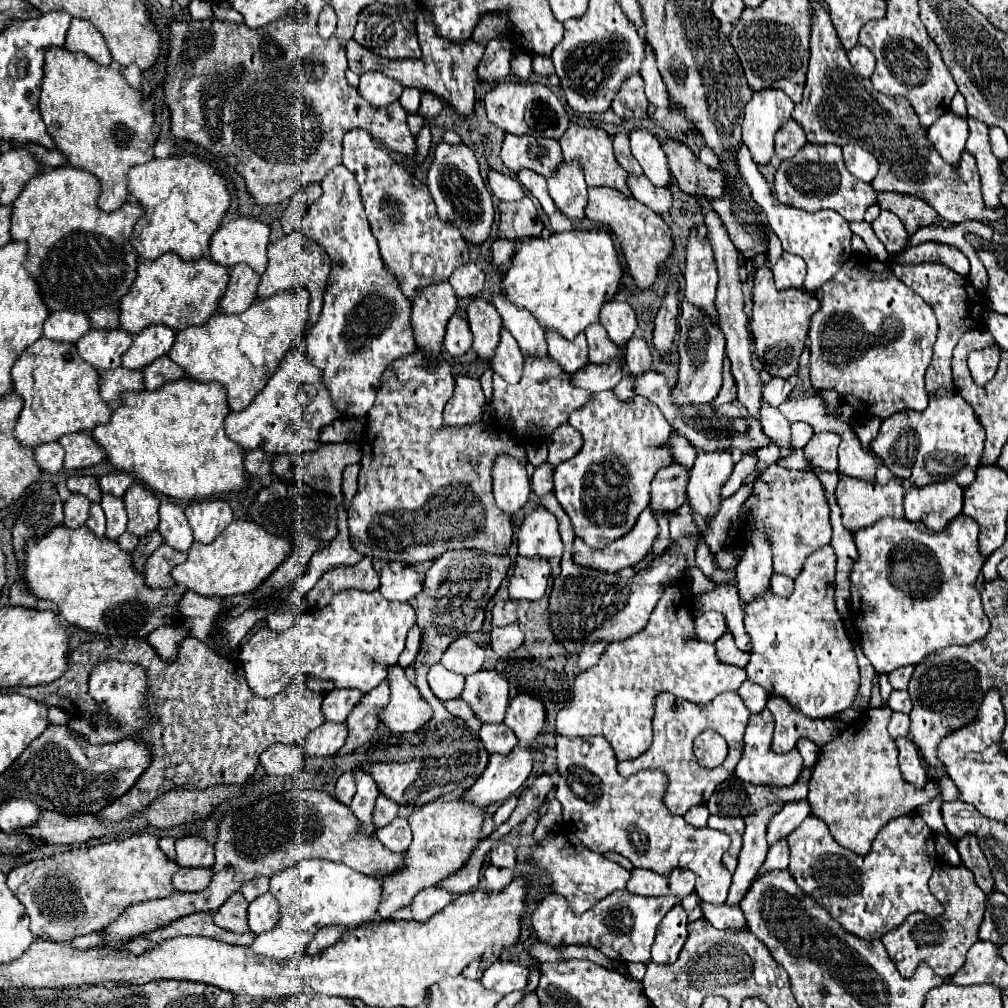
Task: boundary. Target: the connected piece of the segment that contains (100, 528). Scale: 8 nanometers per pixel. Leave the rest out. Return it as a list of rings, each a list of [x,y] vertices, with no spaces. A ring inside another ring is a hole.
[[[98,504],[90,506],[90,518],[86,522],[86,526],[96,534],[96,536],[104,536],[106,532],[106,516],[102,512],[102,508]]]

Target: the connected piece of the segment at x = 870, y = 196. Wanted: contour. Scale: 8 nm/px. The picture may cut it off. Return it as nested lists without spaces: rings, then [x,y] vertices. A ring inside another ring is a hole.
[[[806,144],[794,158],[780,162],[774,176],[774,194],[786,204],[806,212],[818,210],[834,210],[846,222],[862,222],[864,212],[876,204],[876,192],[868,182],[852,176],[842,160],[842,148],[834,144]]]

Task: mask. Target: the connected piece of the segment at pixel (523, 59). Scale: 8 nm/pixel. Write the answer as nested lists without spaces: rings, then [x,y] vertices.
[[[528,54],[512,56],[510,66],[512,66],[512,74],[520,80],[528,80],[528,76],[532,74],[532,58]]]

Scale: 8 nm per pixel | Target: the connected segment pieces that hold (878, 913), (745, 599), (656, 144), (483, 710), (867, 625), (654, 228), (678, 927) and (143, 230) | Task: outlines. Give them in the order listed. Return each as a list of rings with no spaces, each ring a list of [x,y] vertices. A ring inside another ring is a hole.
[[[918,812],[890,820],[878,832],[866,856],[842,848],[828,832],[828,826],[816,816],[806,818],[788,834],[788,844],[788,870],[796,884],[808,896],[814,896],[820,906],[830,908],[846,932],[862,940],[882,938],[914,912],[924,912],[934,918],[944,912],[944,906],[928,890],[928,880],[936,868],[936,844],[932,830]],[[832,900],[836,900],[834,908]]]
[[[752,532],[744,556],[736,568],[736,580],[740,588],[742,604],[752,602],[758,594],[764,594],[772,578],[772,550],[764,532]]]
[[[640,128],[630,132],[630,144],[634,158],[642,164],[642,170],[650,182],[656,186],[668,186],[670,170],[660,140],[652,132]]]
[[[480,670],[466,676],[462,698],[482,722],[502,722],[508,708],[508,682],[496,670]]]
[[[960,514],[940,536],[928,532],[924,524],[912,524],[906,518],[882,518],[854,534],[858,560],[850,570],[850,610],[860,636],[862,652],[878,674],[890,674],[902,666],[916,666],[930,652],[958,644],[968,646],[986,636],[990,622],[982,610],[980,592],[976,590],[984,558],[978,552],[978,524]]]
[[[588,188],[588,204],[584,208],[584,214],[592,222],[612,230],[612,234],[622,244],[626,264],[634,282],[638,284],[638,288],[650,288],[658,276],[660,264],[664,264],[672,252],[672,234],[666,222],[636,198],[628,198],[612,188]]]
[[[682,906],[672,908],[660,922],[656,940],[652,944],[652,962],[656,964],[674,964],[678,952],[682,950],[688,930],[686,930],[686,912]]]
[[[172,156],[166,160],[154,158],[148,164],[136,166],[128,174],[128,188],[130,194],[138,200],[138,204],[146,208],[146,216],[142,216],[142,220],[132,232],[132,246],[144,260],[156,260],[166,252],[176,252],[184,260],[200,260],[210,248],[210,238],[220,228],[222,218],[230,206],[226,178],[214,166],[202,162],[196,156]]]

